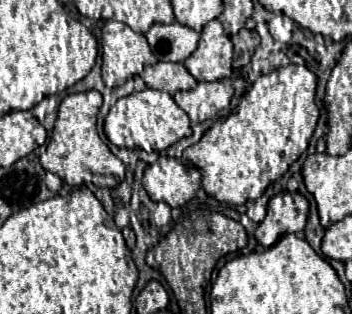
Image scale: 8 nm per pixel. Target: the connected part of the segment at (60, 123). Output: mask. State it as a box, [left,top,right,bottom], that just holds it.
[41,89,125,189]

